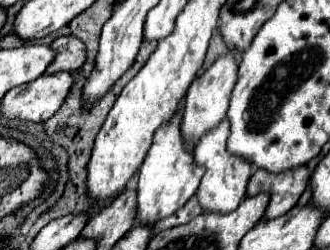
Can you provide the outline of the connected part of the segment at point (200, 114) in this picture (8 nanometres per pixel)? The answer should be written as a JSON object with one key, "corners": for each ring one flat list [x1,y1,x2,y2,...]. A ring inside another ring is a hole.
{"corners":[[228,52,224,54,222,58,218,58,202,76,198,76,188,94,186,94,186,100,184,100,184,110,182,110,182,124,180,124,180,132,182,132,182,138,184,138,184,144,194,150,198,140,208,134,214,126,218,126,224,118,226,118,226,110,228,110,228,100,230,100,230,92,234,88,234,82,236,82,236,72,238,72,238,66,236,66,236,60,234,60,234,52]]}

